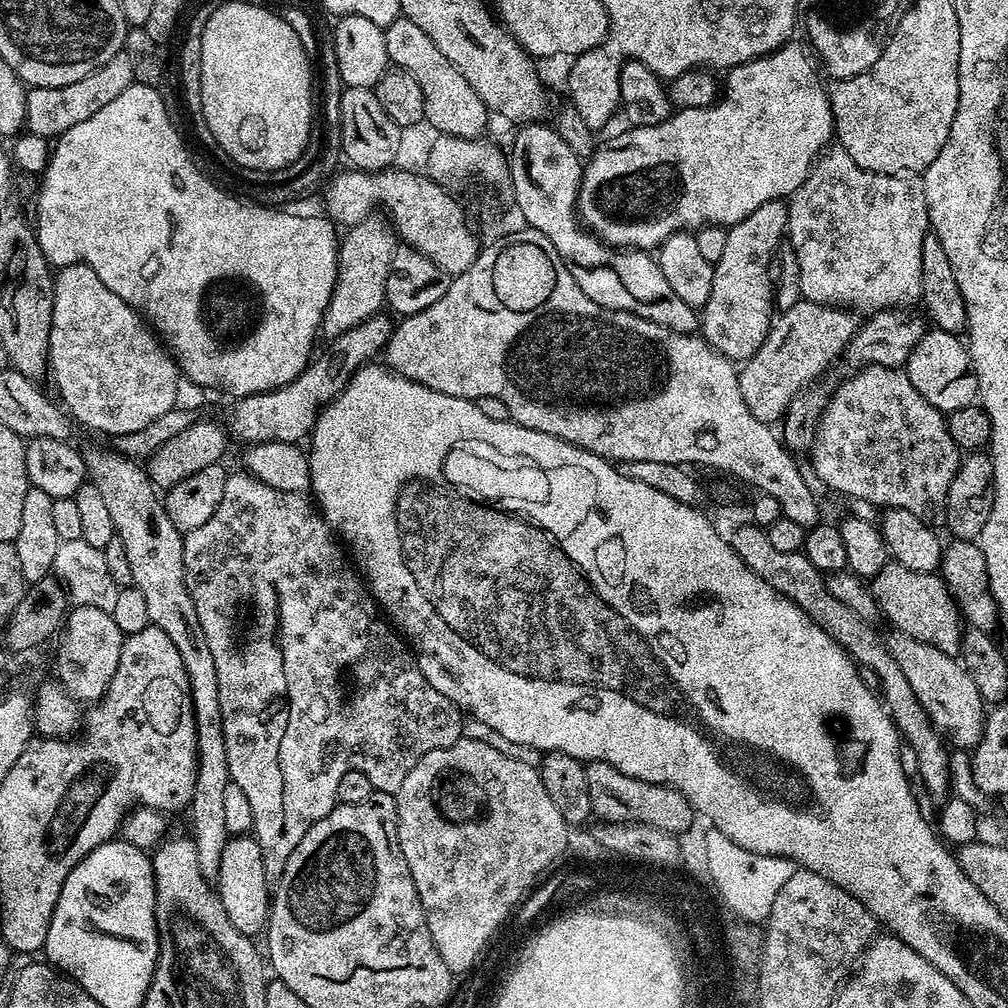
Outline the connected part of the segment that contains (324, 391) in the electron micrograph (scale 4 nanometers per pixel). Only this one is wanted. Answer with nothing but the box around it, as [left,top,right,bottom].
[231,310,394,445]

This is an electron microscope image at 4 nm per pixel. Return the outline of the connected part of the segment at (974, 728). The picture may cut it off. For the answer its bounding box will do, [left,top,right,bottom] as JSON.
[886,630,986,750]

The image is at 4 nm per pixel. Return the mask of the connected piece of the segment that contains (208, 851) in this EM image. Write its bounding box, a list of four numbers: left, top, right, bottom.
[84,446,230,882]

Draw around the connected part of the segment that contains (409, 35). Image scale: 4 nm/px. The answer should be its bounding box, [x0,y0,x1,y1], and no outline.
[384,14,490,140]

